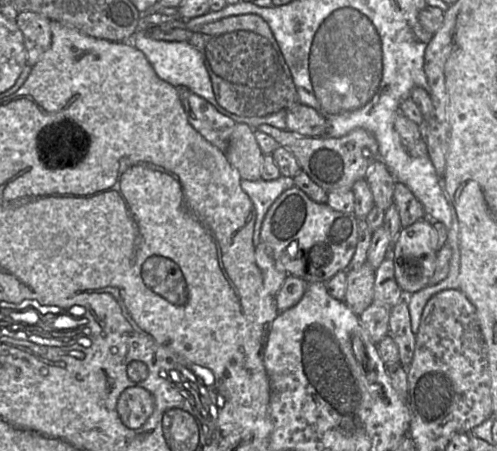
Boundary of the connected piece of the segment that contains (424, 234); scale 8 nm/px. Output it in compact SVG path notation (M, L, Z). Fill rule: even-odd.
M424 218L402 228L393 243L395 279L405 296L427 287L434 273L438 250L432 221Z

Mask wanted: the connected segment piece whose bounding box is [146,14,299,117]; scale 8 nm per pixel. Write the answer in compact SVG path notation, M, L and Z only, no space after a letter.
M258 15L229 16L196 28L189 28L182 19L173 20L151 24L147 27L146 34L152 39L186 41L194 46L201 54L209 73L215 99L231 113L245 117L264 117L299 104L299 96L280 47L269 25Z

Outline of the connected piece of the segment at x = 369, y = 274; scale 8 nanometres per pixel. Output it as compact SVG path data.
M365 262L348 271L344 303L358 317L374 302L376 270Z

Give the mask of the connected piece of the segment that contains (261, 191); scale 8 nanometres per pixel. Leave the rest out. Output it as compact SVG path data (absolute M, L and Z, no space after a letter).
M282 175L270 181L263 179L257 181L241 180L241 188L251 199L256 212L253 233L253 245L255 248L261 242L261 226L268 209L284 191L293 186L295 186L293 178Z

